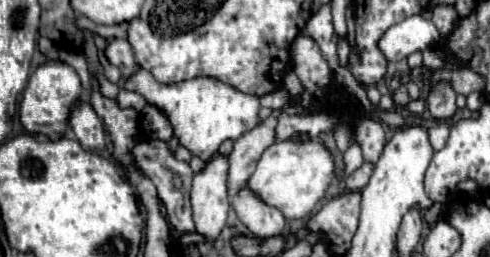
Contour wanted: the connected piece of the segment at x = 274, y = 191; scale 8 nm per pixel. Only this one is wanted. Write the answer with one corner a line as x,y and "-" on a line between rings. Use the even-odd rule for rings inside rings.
283,140
269,146
255,174
249,178
249,186
257,192
267,204
277,206
287,220
305,218
317,206
317,202
325,196
331,180
335,178
335,156
333,152
319,140

